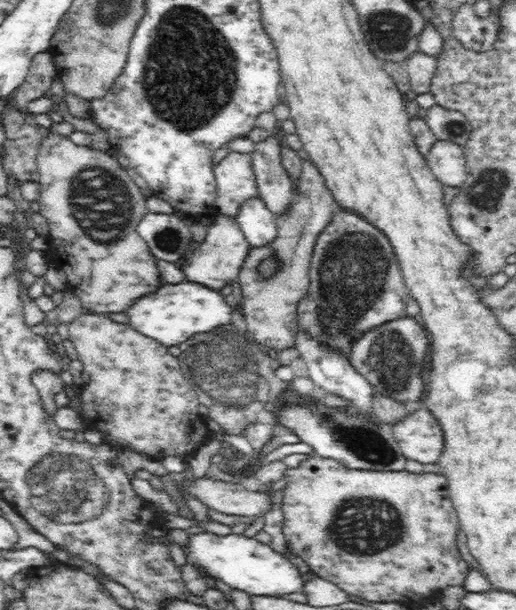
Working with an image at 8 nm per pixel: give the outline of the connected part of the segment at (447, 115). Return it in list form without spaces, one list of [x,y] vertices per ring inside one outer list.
[[[435,104],[426,113],[426,123],[437,140],[446,140],[464,145],[470,137],[472,127],[459,112]]]

